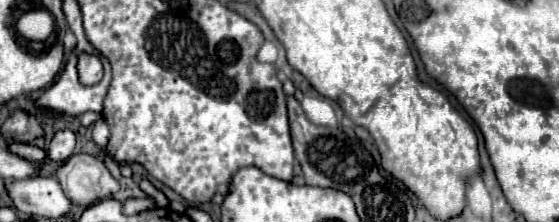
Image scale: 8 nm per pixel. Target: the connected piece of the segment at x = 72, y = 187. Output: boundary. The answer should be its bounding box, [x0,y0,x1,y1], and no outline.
[58,154,120,206]

